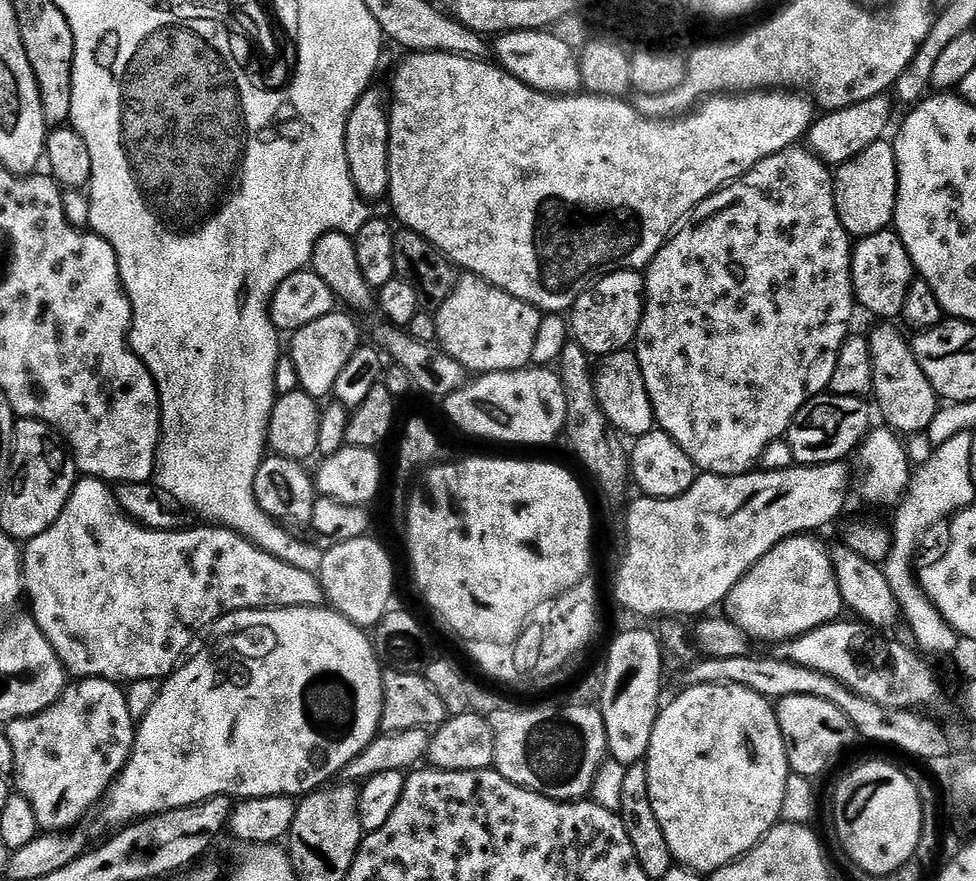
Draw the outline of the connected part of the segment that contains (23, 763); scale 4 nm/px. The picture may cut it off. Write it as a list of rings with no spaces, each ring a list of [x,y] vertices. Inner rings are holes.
[[[95,678],[77,679],[69,683],[63,694],[46,710],[11,720],[6,725],[6,735],[14,750],[15,791],[30,802],[41,830],[68,830],[77,825],[124,768],[136,740],[125,689],[115,680]]]

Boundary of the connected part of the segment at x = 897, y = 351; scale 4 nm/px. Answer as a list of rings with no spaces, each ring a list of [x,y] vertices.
[[[880,328],[876,333],[871,333],[868,345],[872,351],[871,395],[876,396],[876,404],[884,415],[883,423],[897,434],[927,433],[938,409],[938,397],[934,386],[930,386],[930,378],[922,374],[922,366],[918,366],[911,345],[892,328]]]

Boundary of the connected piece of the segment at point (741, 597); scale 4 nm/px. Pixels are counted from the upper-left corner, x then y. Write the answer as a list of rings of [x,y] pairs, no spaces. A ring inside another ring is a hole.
[[[811,535],[791,536],[770,551],[730,590],[722,608],[729,620],[758,640],[783,642],[822,624],[831,624],[845,611],[829,549]]]

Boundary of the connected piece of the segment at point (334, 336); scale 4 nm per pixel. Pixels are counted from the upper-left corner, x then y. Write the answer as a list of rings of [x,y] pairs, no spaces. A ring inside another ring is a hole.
[[[333,310],[330,314],[314,318],[314,322],[297,328],[291,333],[290,340],[292,340],[290,363],[296,374],[299,391],[317,398],[323,398],[324,395],[327,397],[331,393],[334,378],[338,376],[340,369],[358,344],[355,322],[340,310]]]

